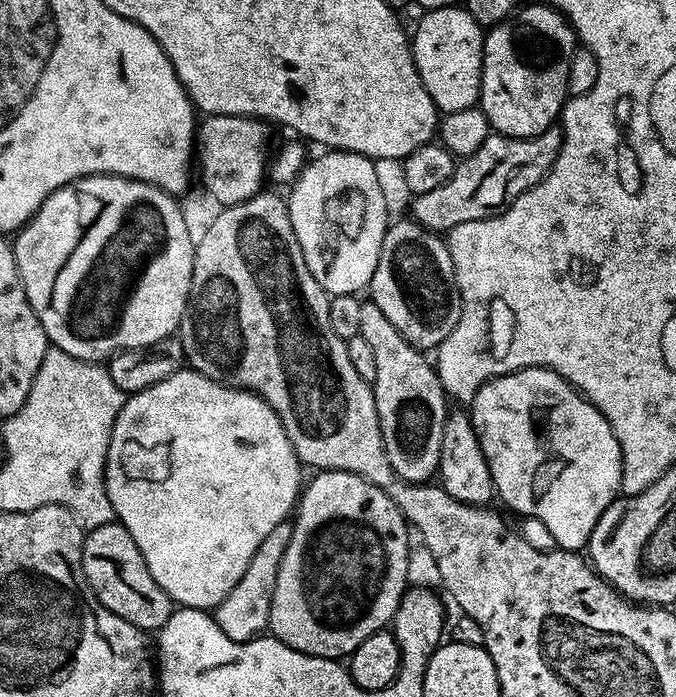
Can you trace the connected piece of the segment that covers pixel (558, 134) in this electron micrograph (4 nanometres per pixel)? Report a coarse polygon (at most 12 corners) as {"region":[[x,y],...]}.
{"region":[[556,126],[489,134],[411,219],[447,234],[502,214],[548,175]]}

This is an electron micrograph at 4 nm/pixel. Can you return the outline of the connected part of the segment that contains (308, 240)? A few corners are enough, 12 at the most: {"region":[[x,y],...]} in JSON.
{"region":[[328,150],[287,189],[329,297],[371,285],[390,223],[369,156]]}

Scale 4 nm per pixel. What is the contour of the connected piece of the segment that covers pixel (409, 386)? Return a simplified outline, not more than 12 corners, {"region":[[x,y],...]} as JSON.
{"region":[[371,302],[378,422],[401,480],[440,467],[446,393],[433,361]]}

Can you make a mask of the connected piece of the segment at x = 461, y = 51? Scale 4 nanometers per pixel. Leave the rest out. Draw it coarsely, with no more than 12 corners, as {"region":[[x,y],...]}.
{"region":[[425,11],[412,61],[441,113],[477,107],[485,29]]}

